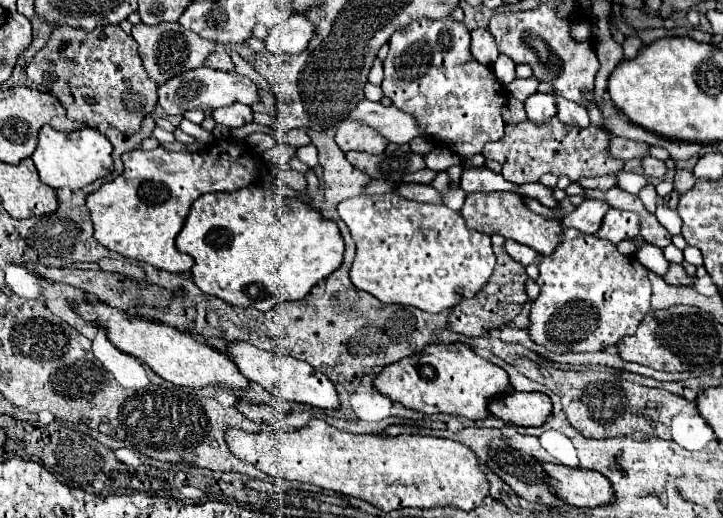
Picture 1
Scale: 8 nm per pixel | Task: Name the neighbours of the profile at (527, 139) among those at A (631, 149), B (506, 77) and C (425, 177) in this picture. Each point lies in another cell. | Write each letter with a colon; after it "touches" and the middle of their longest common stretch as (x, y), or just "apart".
A: touches (609, 154)
B: apart
C: apart

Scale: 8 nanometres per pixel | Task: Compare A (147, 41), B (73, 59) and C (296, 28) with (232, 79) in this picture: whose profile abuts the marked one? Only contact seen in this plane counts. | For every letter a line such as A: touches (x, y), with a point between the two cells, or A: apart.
A: touches (181, 73)
B: touches (157, 96)
C: apart

